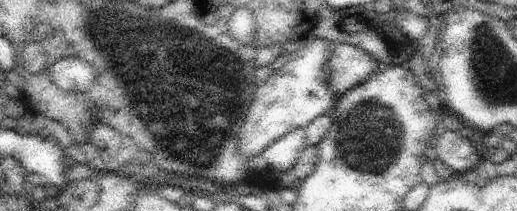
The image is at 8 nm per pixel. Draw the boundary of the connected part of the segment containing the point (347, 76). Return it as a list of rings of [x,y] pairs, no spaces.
[[[336,43],[325,67],[328,87],[340,97],[344,92],[363,82],[379,68],[373,55],[352,44]]]

